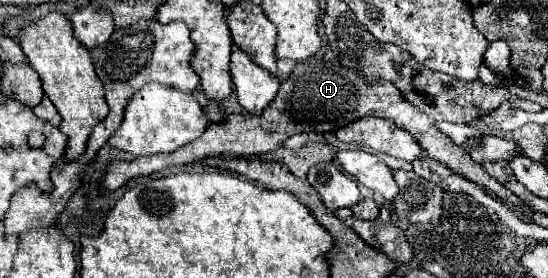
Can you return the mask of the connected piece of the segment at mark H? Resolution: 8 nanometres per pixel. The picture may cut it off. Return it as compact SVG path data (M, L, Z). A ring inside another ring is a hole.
M310 58L310 60L296 64L294 72L282 82L282 88L280 88L276 100L258 118L254 118L252 114L230 114L228 118L224 118L220 122L210 124L208 130L200 138L196 138L196 142L190 142L172 154L140 156L140 158L134 158L132 162L114 160L108 166L106 176L102 178L102 190L116 190L136 176L152 174L152 172L158 172L166 166L180 166L180 164L196 162L204 156L220 156L220 154L246 156L246 154L272 152L272 150L280 148L294 134L334 132L340 126L346 126L360 116L376 116L376 118L384 118L384 120L394 122L398 128L410 132L420 142L420 146L430 154L432 160L444 164L454 174L464 176L466 180L484 186L490 194L494 194L498 200L508 204L510 210L520 210L520 208L530 210L524 202L520 202L520 198L516 198L516 194L512 194L510 190L500 186L500 182L496 182L494 178L484 174L484 168L480 164L472 162L472 158L468 156L468 152L464 148L452 144L424 112L416 110L416 106L410 106L400 96L400 90L396 90L396 86L392 86L384 80L376 80L374 84L366 84L364 74L358 74L356 70L346 70L340 64L330 64L322 58L320 60Z

